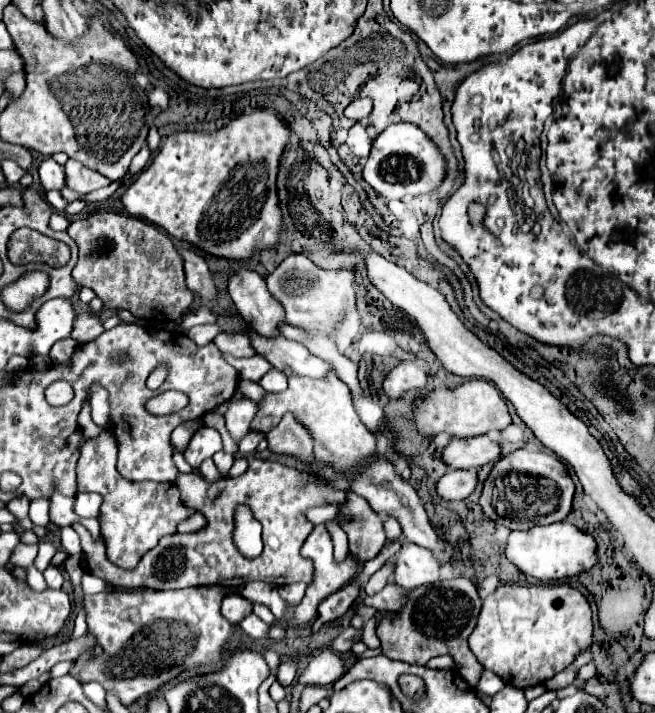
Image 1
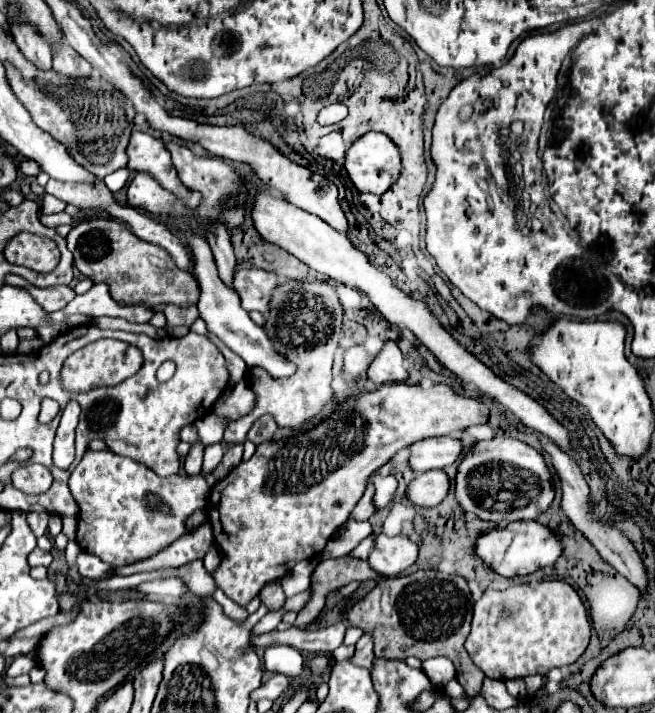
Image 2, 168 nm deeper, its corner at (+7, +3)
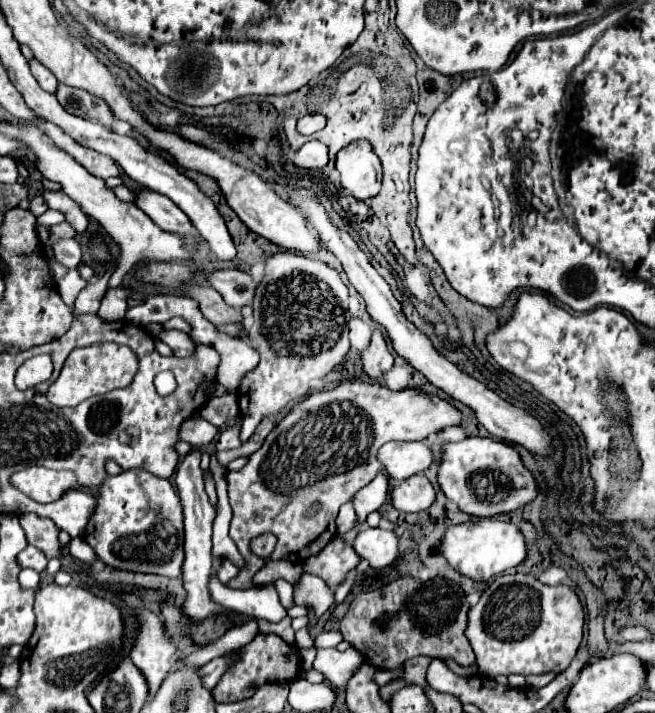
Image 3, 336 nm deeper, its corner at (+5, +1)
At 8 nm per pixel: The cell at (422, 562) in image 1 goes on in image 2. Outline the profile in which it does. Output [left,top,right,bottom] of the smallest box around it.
[368,533,418,577]

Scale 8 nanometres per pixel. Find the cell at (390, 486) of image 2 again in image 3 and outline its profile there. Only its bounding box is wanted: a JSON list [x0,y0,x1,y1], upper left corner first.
[338,473,390,543]

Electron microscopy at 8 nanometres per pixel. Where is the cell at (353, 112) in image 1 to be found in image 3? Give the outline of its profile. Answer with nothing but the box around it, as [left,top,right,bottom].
[298,113,328,135]

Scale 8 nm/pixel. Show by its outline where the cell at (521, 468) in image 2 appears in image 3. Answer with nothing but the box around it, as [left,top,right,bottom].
[438,437,540,517]

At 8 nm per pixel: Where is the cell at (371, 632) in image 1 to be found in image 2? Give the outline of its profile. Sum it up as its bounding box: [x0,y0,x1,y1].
[352,633,374,669]

